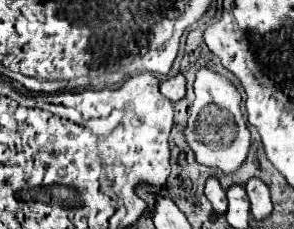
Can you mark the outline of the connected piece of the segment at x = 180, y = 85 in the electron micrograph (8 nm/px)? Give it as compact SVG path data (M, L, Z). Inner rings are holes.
M177 74L173 78L167 78L161 82L161 94L167 96L171 102L177 102L185 96L185 76Z

